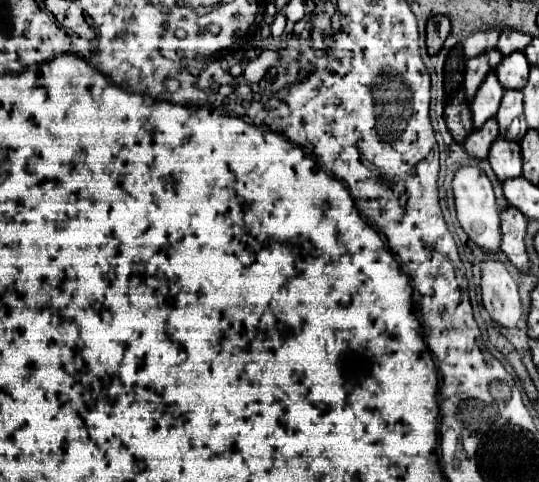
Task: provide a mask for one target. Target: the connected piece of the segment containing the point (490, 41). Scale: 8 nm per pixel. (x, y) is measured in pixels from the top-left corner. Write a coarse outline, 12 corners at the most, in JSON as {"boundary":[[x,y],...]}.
{"boundary":[[498,29],[472,33],[464,43],[464,57],[494,49]]}

